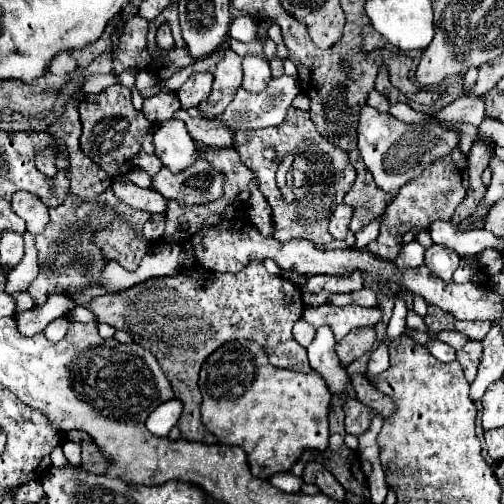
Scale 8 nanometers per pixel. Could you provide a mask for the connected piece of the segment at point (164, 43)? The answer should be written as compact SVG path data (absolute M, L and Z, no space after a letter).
M166 23L162 27L158 27L158 33L156 33L156 43L158 47L162 49L170 49L174 45L174 39L170 35L170 27L166 27Z

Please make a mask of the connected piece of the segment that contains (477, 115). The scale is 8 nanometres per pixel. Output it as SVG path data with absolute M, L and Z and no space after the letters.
M460 97L454 103L440 109L438 113L434 113L434 117L448 123L464 121L478 127L480 121L484 119L484 113L486 113L486 103L482 103L482 97L464 97L464 99Z

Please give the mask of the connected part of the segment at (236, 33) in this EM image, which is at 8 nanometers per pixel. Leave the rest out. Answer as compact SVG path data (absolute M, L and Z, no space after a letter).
M248 15L236 17L232 27L230 27L230 37L238 39L242 43L256 41L258 39L258 23L252 17L248 17Z

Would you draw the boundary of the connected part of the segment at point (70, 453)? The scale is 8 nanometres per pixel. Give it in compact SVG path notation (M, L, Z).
M67 440L62 444L62 450L68 462L72 463L74 467L80 464L81 462L80 443L76 443L76 441Z

